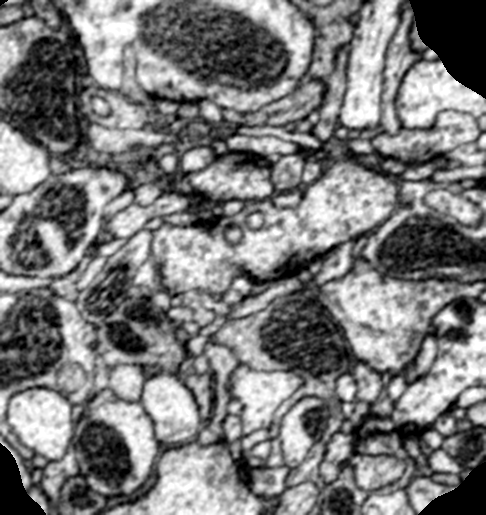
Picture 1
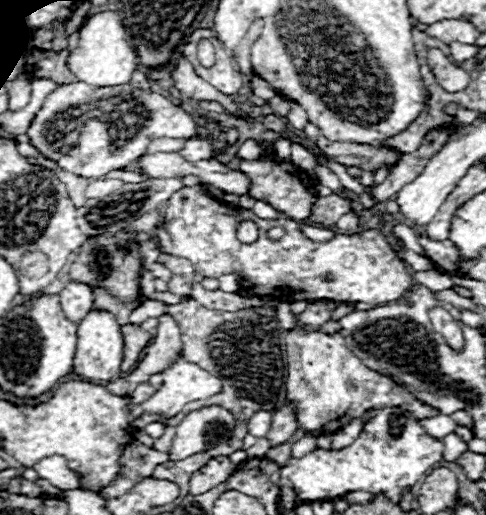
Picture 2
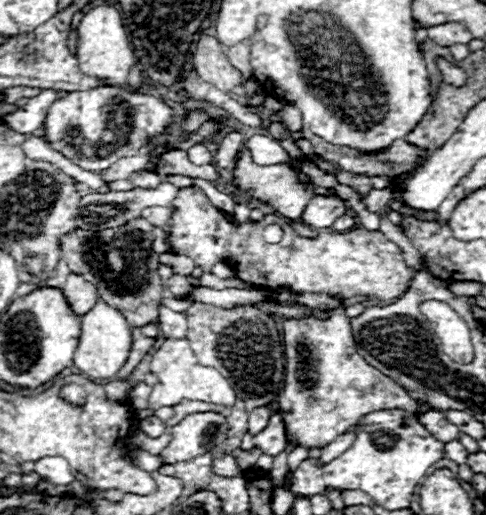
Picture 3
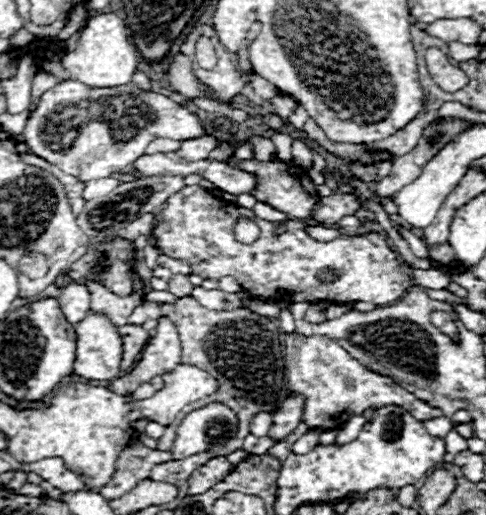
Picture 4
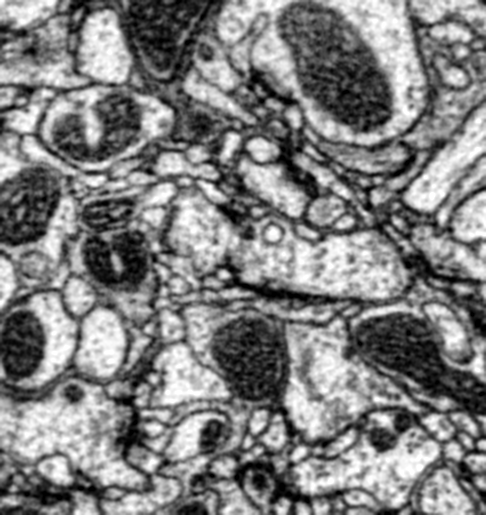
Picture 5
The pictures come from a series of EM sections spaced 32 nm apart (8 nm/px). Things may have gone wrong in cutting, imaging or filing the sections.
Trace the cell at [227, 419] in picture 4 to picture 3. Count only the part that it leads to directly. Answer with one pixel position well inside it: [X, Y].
[196, 434]

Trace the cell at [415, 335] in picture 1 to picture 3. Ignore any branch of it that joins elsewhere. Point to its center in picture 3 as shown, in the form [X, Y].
[328, 388]

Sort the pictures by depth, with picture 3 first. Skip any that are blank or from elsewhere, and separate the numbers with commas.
3, 5, 1, 2, 4

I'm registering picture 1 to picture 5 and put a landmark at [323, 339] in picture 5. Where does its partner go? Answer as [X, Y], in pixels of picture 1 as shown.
[355, 282]

